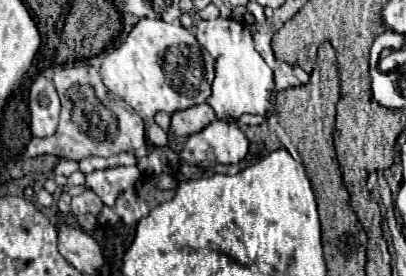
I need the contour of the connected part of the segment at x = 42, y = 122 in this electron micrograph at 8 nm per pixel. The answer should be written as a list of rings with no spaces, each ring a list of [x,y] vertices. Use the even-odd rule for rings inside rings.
[[[37,76],[29,90],[29,112],[31,112],[31,134],[51,136],[59,122],[59,96],[55,86],[45,76]]]

